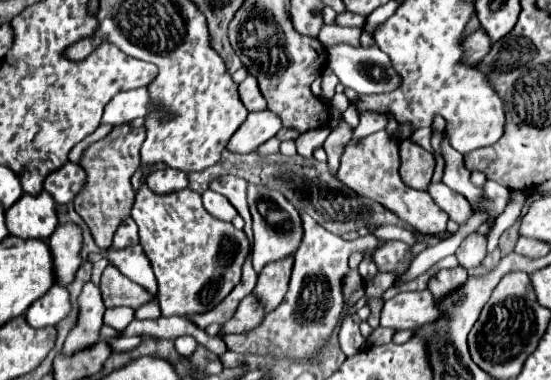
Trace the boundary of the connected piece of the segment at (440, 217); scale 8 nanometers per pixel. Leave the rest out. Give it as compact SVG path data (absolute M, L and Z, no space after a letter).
M378 131L378 133L368 135L362 141L350 141L346 145L346 149L342 153L342 161L340 161L340 171L336 175L340 177L342 183L346 183L356 193L362 193L364 197L370 197L370 199L386 205L386 209L394 211L400 219L410 223L416 231L420 231L420 233L444 231L446 221L448 221L446 213L432 201L432 197L428 193L416 191L416 189L404 185L404 181L400 179L398 167L400 167L400 155L398 155L396 141L392 141L386 131Z

